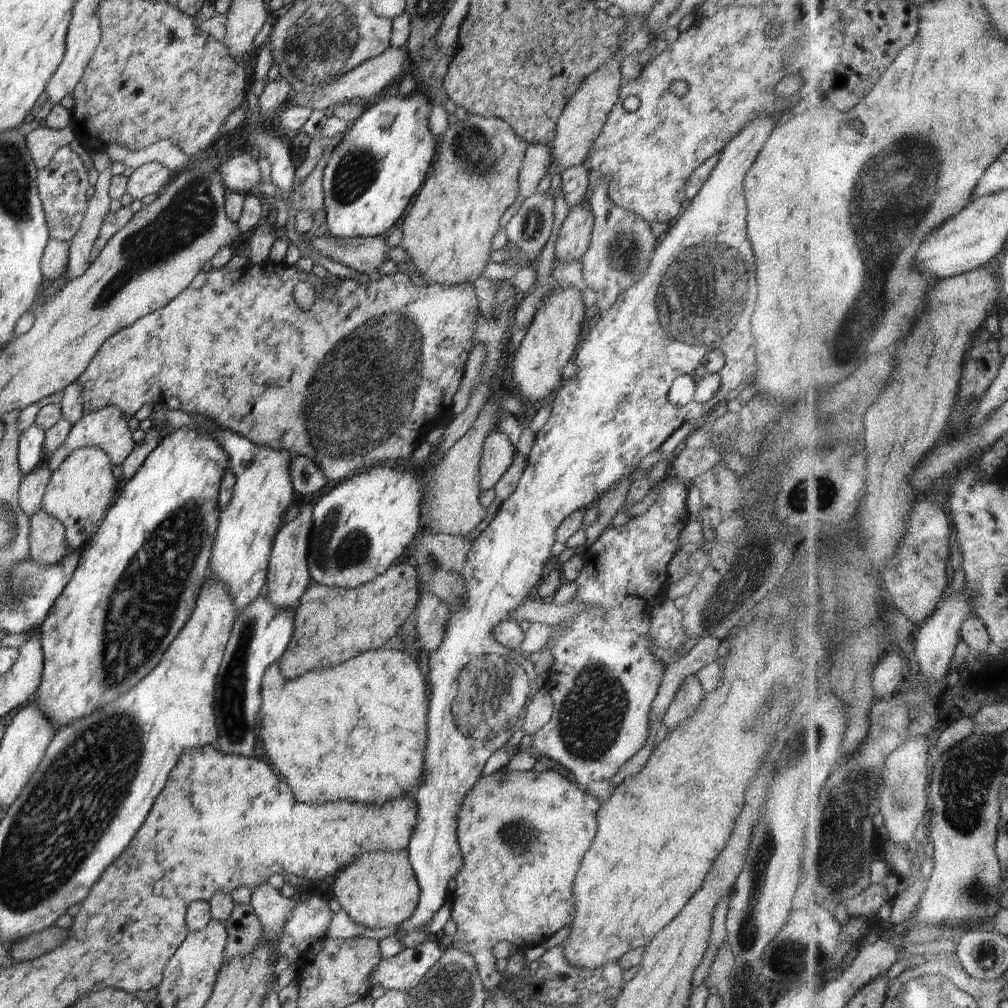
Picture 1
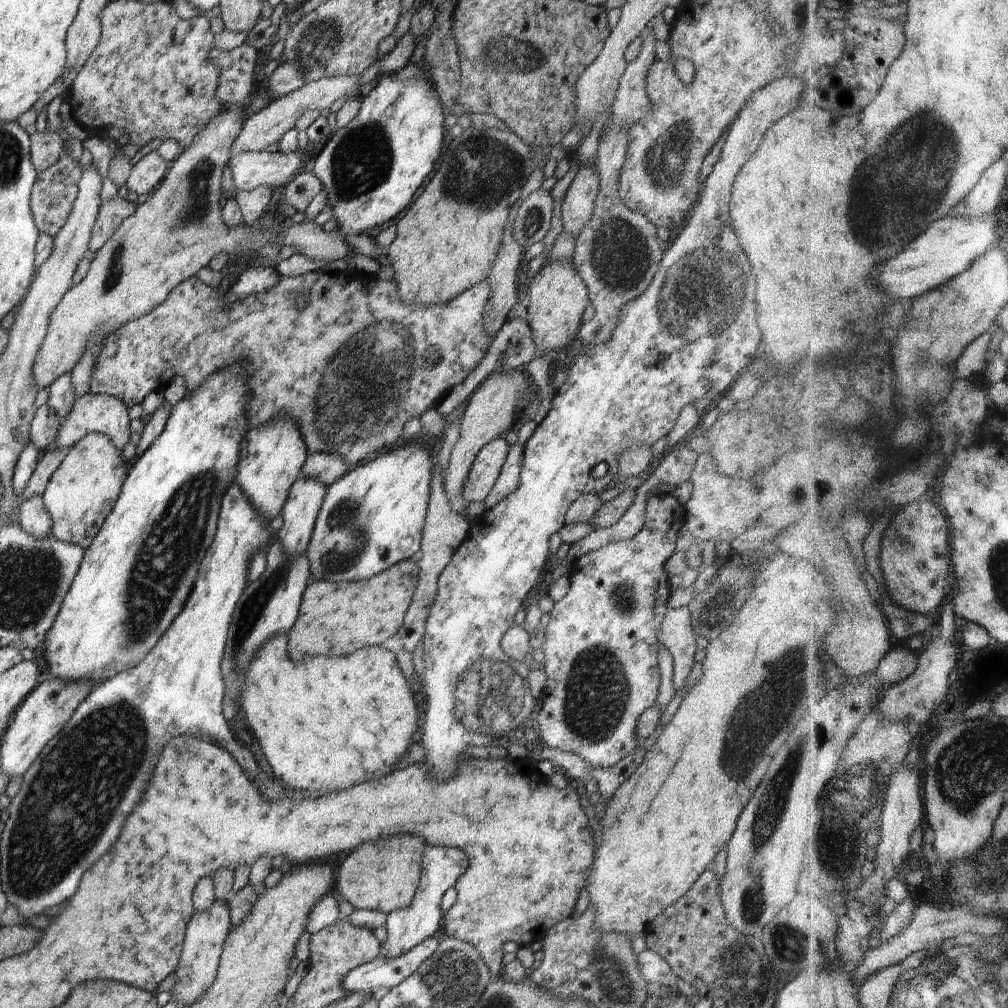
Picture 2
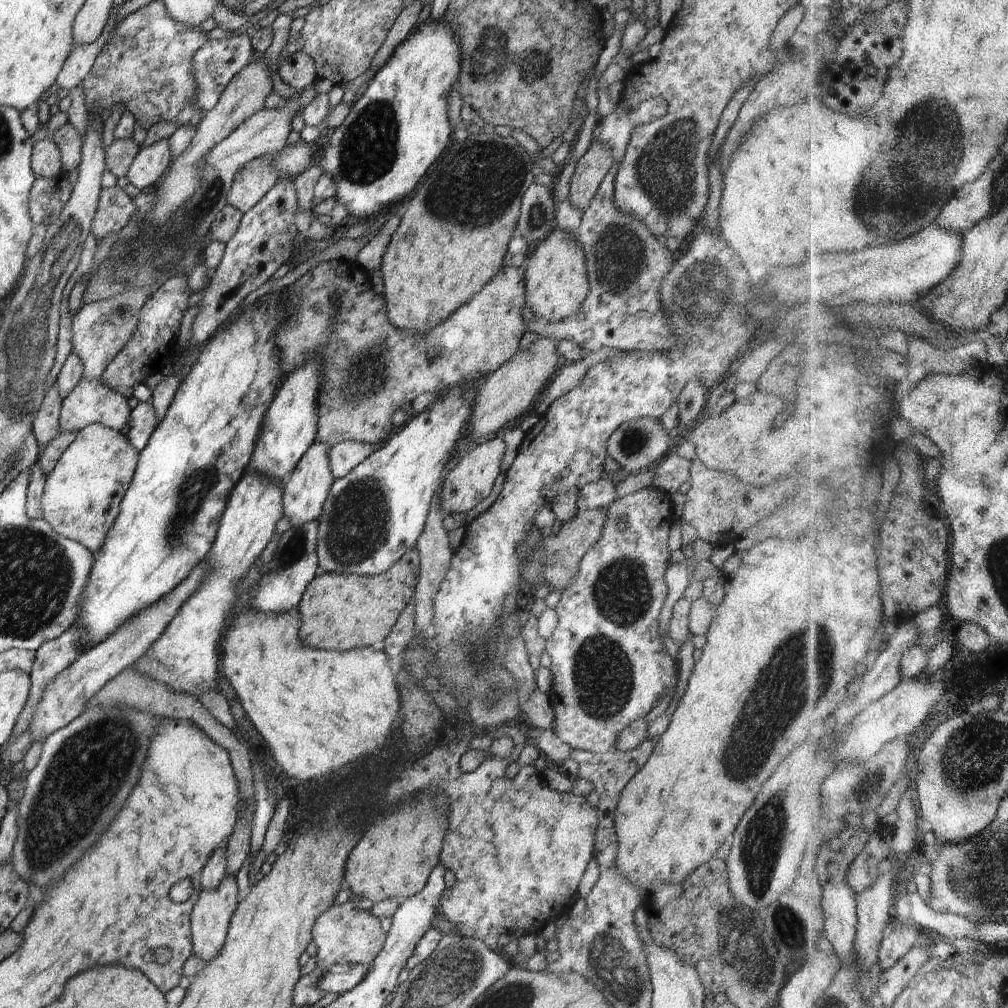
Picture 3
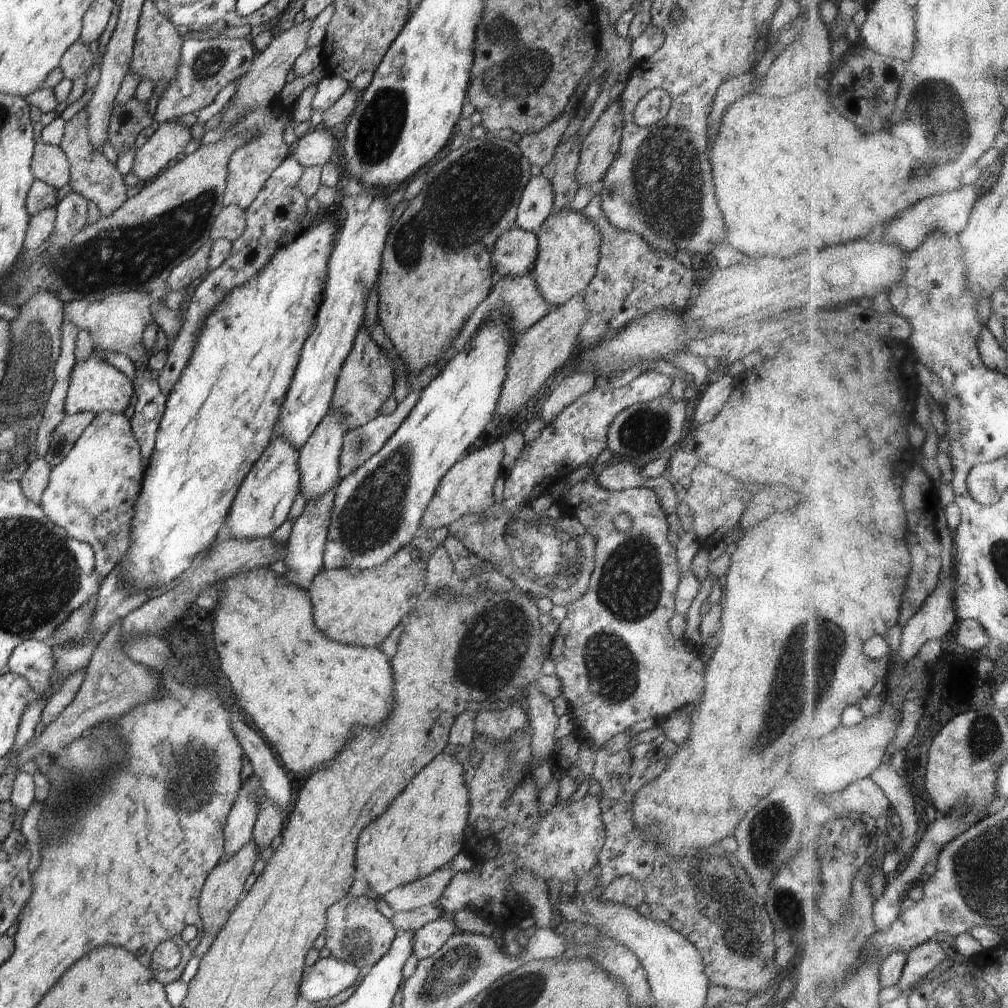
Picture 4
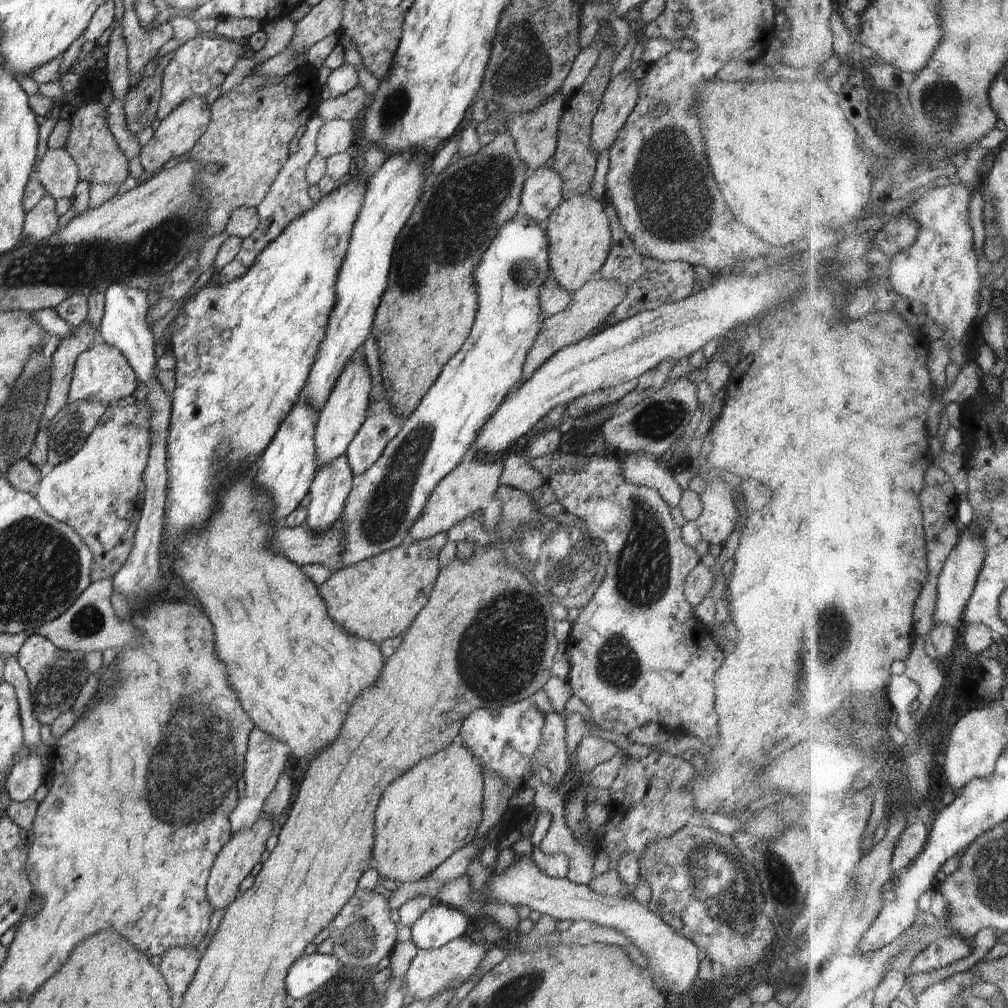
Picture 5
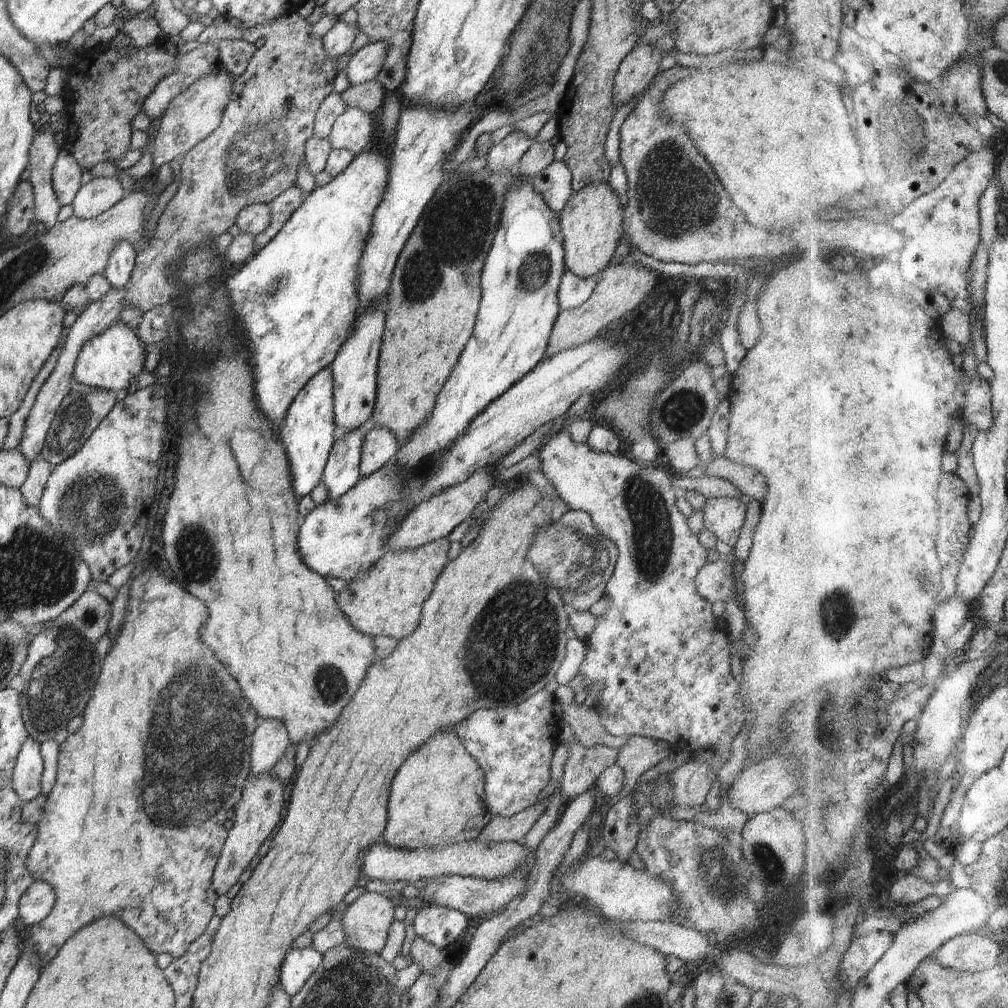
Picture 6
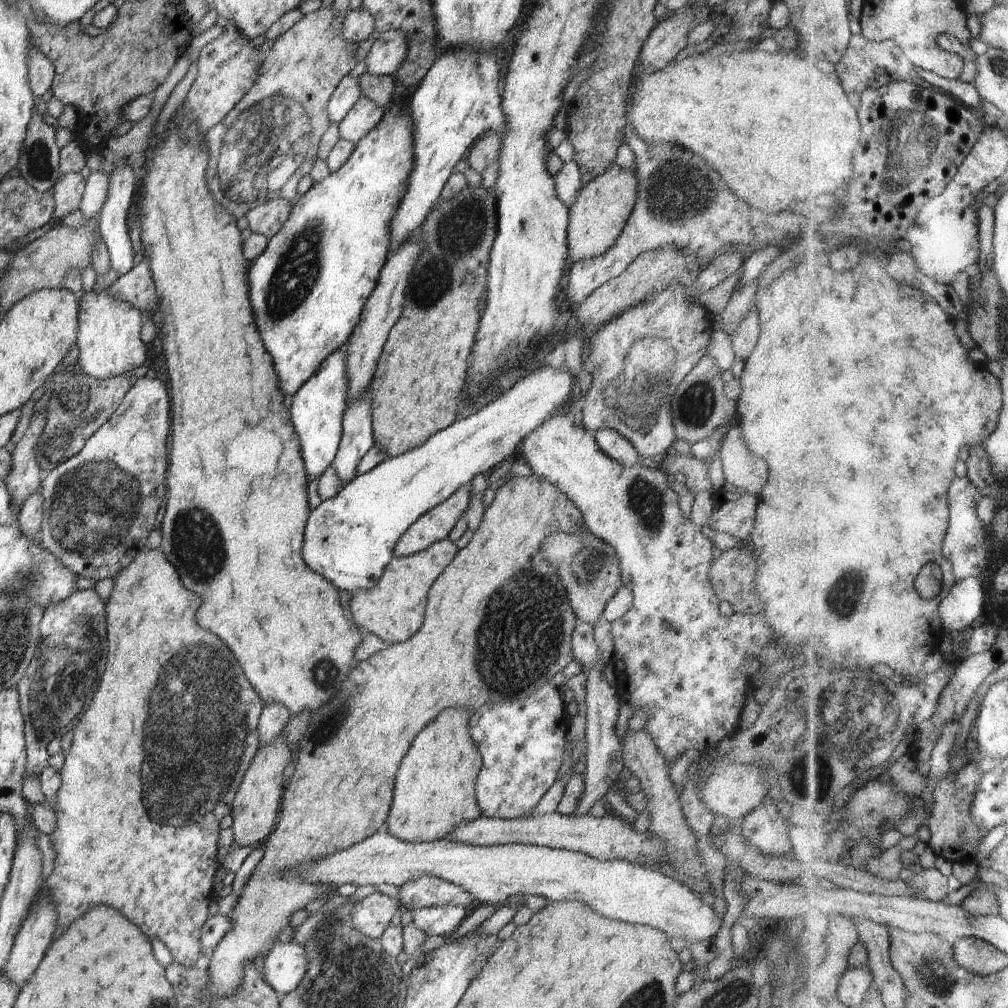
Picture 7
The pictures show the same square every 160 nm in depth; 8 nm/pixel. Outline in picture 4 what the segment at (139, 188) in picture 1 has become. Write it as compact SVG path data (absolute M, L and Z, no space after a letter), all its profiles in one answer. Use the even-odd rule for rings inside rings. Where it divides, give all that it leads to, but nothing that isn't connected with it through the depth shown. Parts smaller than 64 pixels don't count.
M178 118L162 123L148 141L136 149L131 171L139 180L155 179L170 160L184 152L192 138L190 132Z

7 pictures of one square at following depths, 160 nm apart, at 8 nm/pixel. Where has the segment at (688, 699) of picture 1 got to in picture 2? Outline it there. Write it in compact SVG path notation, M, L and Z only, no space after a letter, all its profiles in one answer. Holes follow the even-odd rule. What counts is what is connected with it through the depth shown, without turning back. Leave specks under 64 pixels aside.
M688 607L668 609L657 630L657 640L664 645L673 658L673 685L675 690L684 686L693 667L697 634L691 625Z

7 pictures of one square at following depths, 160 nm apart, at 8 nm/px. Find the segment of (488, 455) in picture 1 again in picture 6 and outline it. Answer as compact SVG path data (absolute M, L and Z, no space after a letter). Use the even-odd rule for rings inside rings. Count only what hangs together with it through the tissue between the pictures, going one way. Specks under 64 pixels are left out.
M494 470L474 472L462 484L450 486L442 492L436 492L434 496L420 502L407 514L401 521L398 530L392 534L392 538L387 540L387 547L391 550L413 550L433 541L447 538L463 521L474 516L479 506L485 503L487 492L493 488L495 483L496 474Z

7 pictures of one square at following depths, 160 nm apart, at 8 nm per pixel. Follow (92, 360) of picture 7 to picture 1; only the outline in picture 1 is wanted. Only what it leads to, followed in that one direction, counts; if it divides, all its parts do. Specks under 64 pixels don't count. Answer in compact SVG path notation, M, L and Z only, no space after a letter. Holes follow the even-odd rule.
M108 405L94 412L83 413L80 420L71 425L71 431L63 445L53 455L49 456L48 467L54 472L67 456L84 447L101 448L110 457L113 465L122 464L136 446L132 433L128 427L128 418L116 405Z

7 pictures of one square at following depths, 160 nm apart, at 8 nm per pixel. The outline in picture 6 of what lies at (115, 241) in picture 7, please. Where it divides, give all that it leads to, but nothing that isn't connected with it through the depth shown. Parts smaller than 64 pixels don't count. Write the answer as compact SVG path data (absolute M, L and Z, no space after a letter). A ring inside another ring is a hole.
M118 242L118 246L112 250L112 256L110 256L103 274L112 288L120 290L126 286L130 281L136 258L132 244Z

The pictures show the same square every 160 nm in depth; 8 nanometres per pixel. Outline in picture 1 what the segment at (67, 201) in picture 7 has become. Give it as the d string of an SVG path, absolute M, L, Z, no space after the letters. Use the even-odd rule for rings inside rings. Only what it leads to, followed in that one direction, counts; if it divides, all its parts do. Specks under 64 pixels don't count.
M38 127L25 136L30 156L38 170L45 169L52 162L56 151L69 146L75 139L73 127L64 130Z

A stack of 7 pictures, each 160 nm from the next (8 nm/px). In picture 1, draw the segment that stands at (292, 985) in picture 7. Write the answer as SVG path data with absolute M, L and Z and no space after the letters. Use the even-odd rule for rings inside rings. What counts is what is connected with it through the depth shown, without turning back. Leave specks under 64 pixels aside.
M429 939L416 945L415 947L405 948L396 955L382 959L371 972L371 984L374 986L382 986L387 991L388 989L396 989L399 991L407 991L421 981L421 978L432 968L433 964L438 962L438 959L443 955L440 946L435 939Z

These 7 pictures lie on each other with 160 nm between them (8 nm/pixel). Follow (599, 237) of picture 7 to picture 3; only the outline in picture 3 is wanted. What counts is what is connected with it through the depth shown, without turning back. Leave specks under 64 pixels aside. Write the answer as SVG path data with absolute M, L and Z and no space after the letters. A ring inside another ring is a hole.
M556 226L554 230L537 246L531 258L528 258L524 269L524 286L527 307L530 308L536 318L542 317L548 323L558 322L564 319L572 319L581 308L583 300L590 290L585 263L585 252L578 242L576 234L560 229Z

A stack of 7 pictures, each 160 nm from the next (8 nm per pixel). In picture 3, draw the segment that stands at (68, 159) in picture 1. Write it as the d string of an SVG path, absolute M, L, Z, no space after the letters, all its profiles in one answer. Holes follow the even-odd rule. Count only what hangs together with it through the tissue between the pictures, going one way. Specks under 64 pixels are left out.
M67 173L51 179L35 178L29 192L29 213L35 225L51 225L71 197Z

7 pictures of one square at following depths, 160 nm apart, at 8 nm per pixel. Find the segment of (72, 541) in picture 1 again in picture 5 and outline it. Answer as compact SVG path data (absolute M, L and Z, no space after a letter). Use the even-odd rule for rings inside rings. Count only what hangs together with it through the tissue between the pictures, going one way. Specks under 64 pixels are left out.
M144 399L124 407L112 408L108 405L106 412L85 440L82 448L62 464L50 467L49 471L43 474L34 492L44 512L58 522L71 526L91 550L92 581L113 577L128 560L134 546L133 540L141 517L138 498L142 498L142 492L145 492L143 474L151 449L150 415L151 410Z

